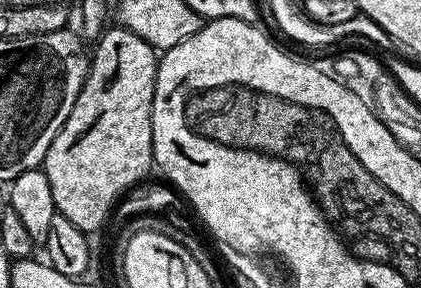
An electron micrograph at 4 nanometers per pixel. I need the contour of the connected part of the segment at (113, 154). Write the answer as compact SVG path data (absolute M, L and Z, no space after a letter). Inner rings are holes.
M121 27L107 28L98 37L95 49L92 49L90 70L86 76L72 111L60 127L56 139L48 147L41 168L46 170L48 183L52 187L52 199L57 213L64 215L68 223L76 223L82 233L93 235L116 206L139 183L147 180L146 172L154 165L152 147L152 99L156 87L159 54L140 35Z

